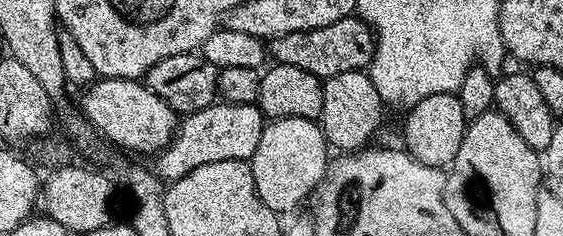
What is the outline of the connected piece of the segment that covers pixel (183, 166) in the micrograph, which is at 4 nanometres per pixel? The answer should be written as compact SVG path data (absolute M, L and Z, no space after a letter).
M215 102L204 110L183 115L174 129L174 136L169 144L157 153L157 175L163 181L173 182L188 174L196 166L206 166L208 162L249 161L250 155L256 150L256 145L260 143L263 127L264 117L257 103Z

